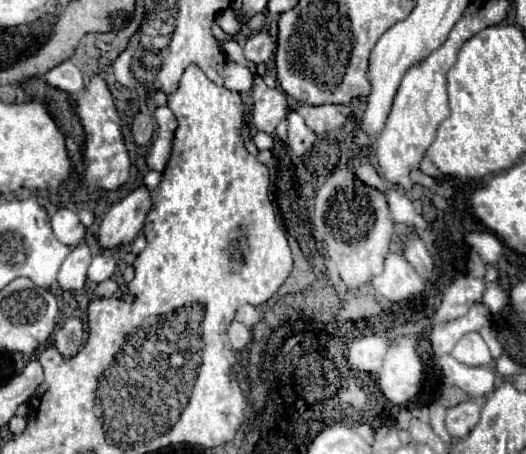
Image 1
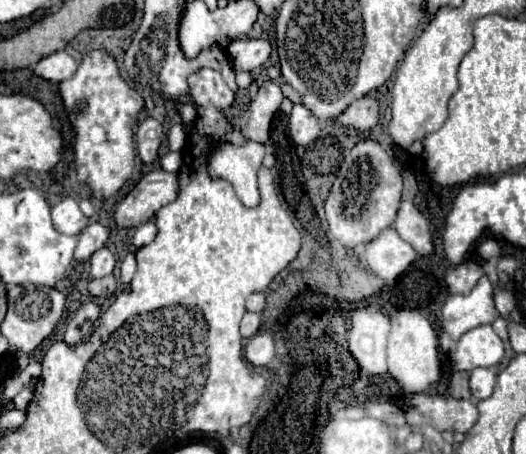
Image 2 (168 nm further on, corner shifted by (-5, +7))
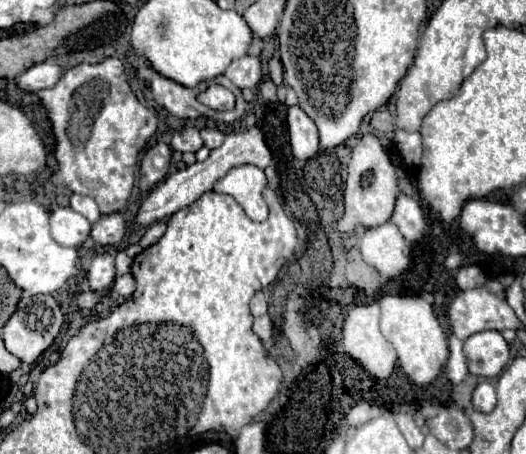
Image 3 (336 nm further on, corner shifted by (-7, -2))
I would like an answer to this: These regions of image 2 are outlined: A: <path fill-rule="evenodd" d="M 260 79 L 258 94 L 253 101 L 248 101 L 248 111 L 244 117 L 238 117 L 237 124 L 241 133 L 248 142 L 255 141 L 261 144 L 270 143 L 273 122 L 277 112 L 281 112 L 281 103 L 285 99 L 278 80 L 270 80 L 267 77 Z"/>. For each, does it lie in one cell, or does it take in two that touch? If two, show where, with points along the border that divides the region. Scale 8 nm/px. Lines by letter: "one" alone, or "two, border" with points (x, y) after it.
A: one

